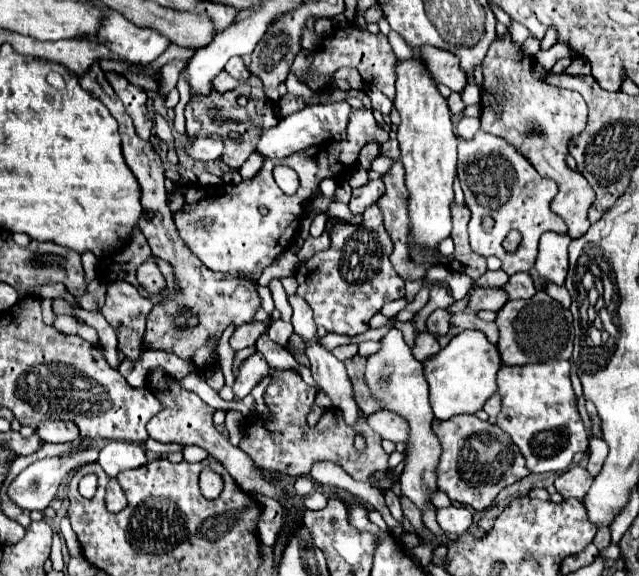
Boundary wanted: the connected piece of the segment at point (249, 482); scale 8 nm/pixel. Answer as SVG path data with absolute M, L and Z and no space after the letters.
M154 368L148 372L148 388L152 390L152 394L162 402L162 410L148 422L148 434L150 438L158 440L158 442L178 442L184 446L200 446L204 448L212 458L216 458L228 472L230 476L238 482L238 486L242 490L254 490L254 492L262 492L270 498L280 498L282 490L280 486L272 484L266 474L252 464L252 460L238 448L232 446L214 426L212 416L214 416L214 408L210 408L206 402L202 402L198 398L198 394L182 388L170 374L166 374L162 368Z

